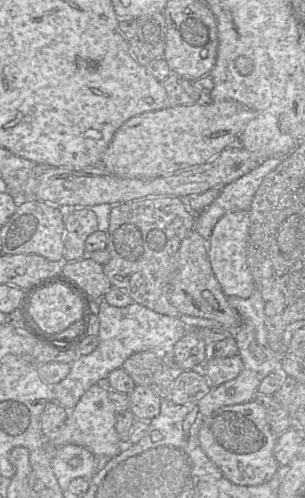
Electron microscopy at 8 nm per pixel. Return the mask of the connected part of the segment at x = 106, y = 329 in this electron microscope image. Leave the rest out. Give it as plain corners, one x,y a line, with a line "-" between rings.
104,298
95,300
99,300
98,345
91,353
82,355
75,360
71,364
67,377
52,386
54,400
67,410
72,410
91,386
106,381
106,377
110,372
122,368
125,360
135,353
151,351
158,355
168,367
175,368
174,346
187,333
187,326
180,318
158,313
135,301
125,307
117,307
107,303

